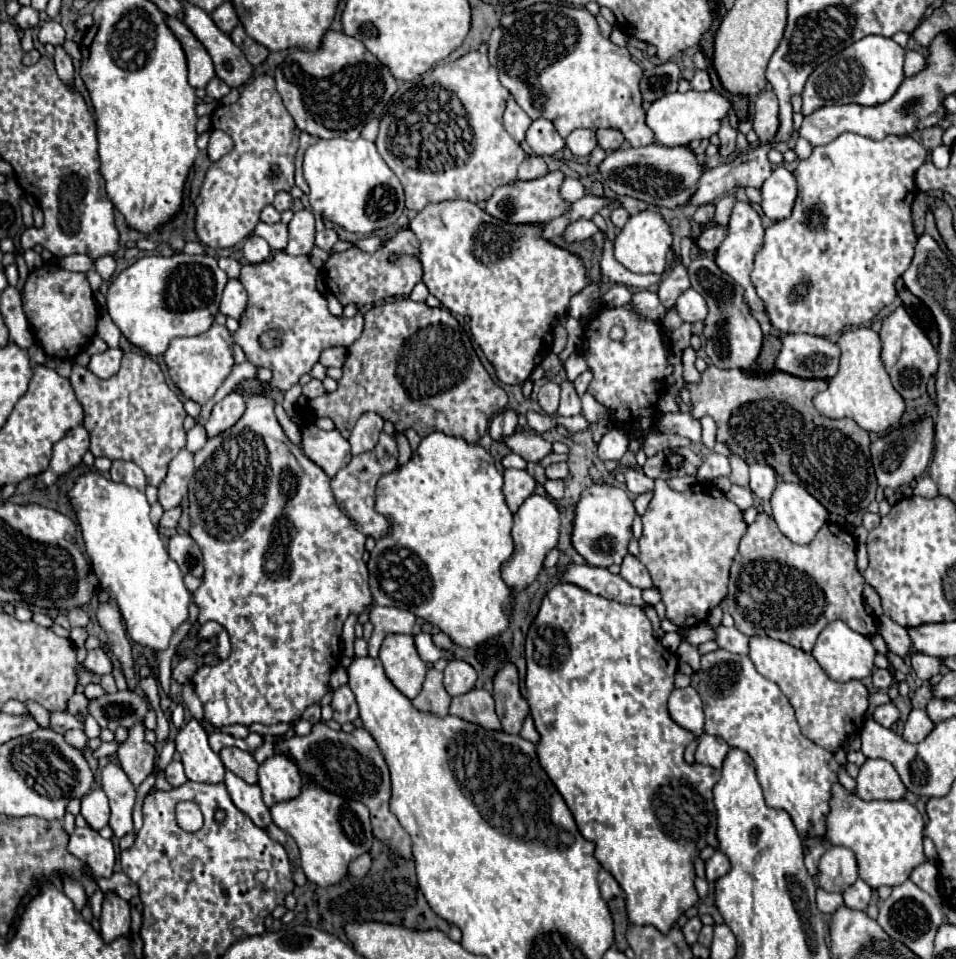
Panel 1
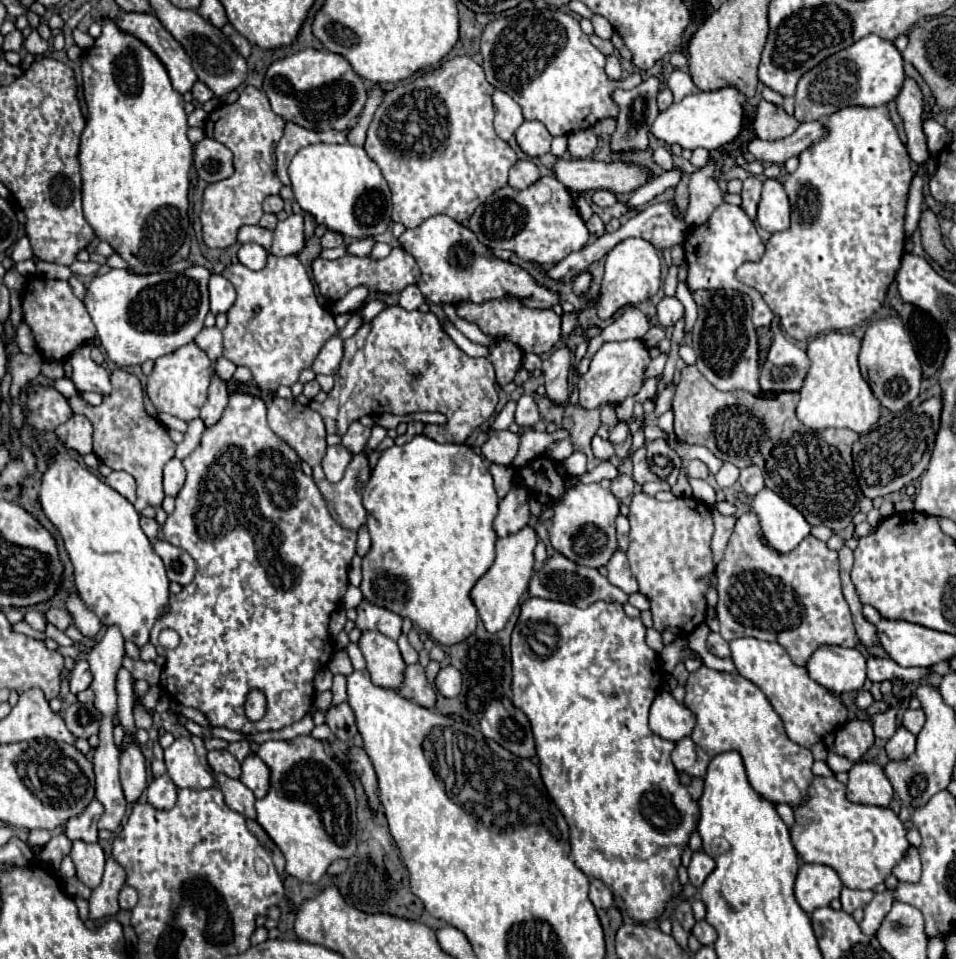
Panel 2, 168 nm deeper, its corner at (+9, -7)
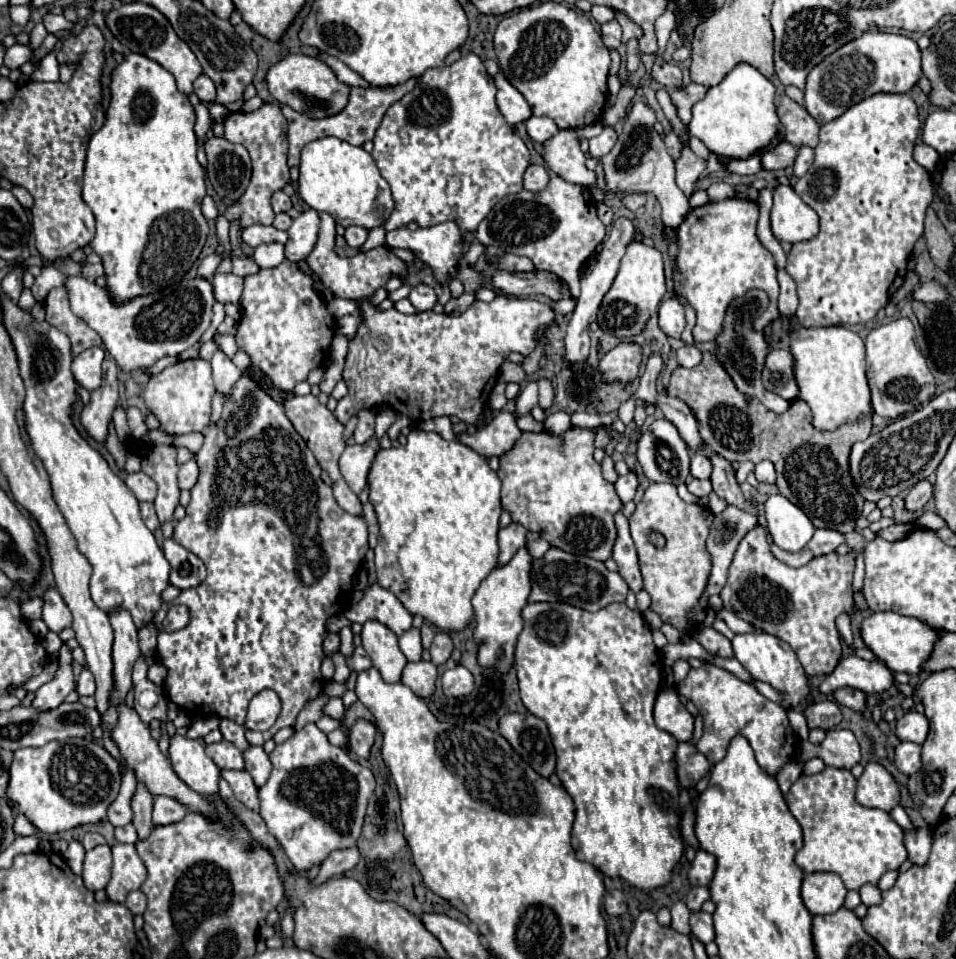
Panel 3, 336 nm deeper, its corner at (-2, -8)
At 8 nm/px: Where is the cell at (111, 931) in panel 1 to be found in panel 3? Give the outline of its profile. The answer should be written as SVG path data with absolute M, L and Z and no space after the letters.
M115 844L113 848L113 876L105 888L107 900L123 904L131 890L137 890L145 878L147 870L135 852L133 844Z

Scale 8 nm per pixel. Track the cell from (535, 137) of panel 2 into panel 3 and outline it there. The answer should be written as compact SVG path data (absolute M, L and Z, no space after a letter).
M531 116L527 122L527 134L531 136L531 140L545 144L549 138L553 138L553 134L559 132L557 124L551 118L539 118L539 116Z

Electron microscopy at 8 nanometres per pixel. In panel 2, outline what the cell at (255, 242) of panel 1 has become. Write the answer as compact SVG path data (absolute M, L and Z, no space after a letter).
M244 243L238 251L240 263L252 271L262 269L266 265L266 257L268 257L266 249L262 249L262 245L258 245L258 243Z

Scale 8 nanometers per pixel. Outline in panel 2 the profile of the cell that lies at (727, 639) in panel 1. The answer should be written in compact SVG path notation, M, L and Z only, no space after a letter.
M710 633L708 635L708 641L706 641L706 647L712 655L716 657L730 657L730 647L728 643L722 639L720 633Z

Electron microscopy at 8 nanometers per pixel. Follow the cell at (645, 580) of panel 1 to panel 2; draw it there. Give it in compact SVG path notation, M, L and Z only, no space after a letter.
M616 549L616 553L610 557L610 561L606 563L608 569L608 581L616 587L620 587L624 593L636 593L638 591L638 583L632 577L632 571L628 567L628 559L626 553L622 549Z

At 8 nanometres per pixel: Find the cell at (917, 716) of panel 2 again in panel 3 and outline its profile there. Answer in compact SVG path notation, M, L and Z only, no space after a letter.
M905 712L905 716L897 720L897 736L901 740L923 744L927 734L929 734L929 720L921 712Z

